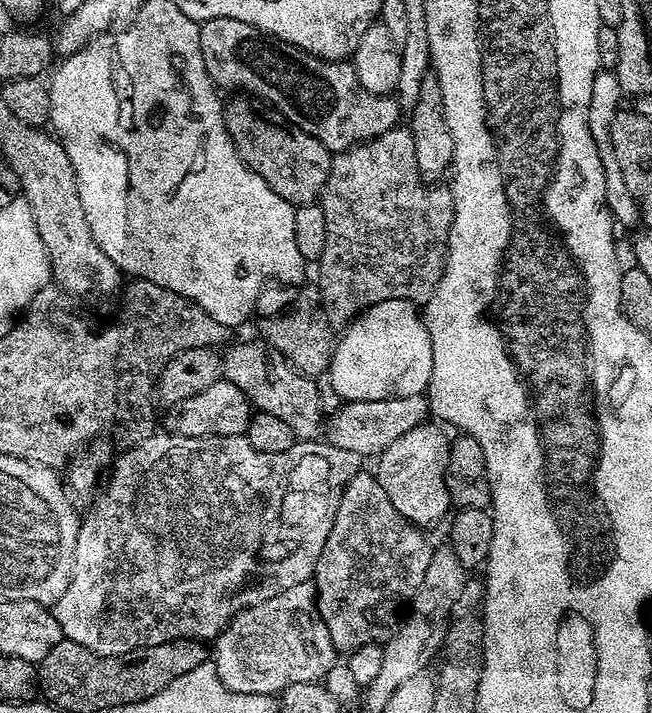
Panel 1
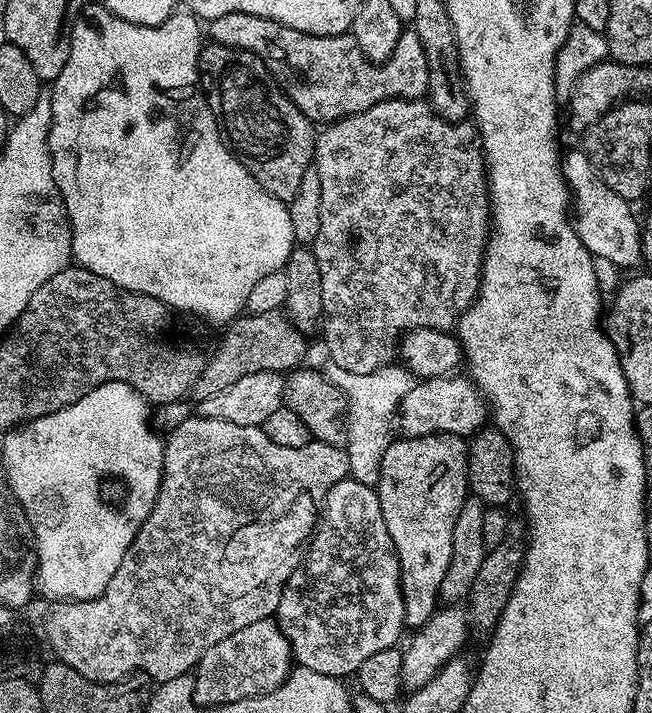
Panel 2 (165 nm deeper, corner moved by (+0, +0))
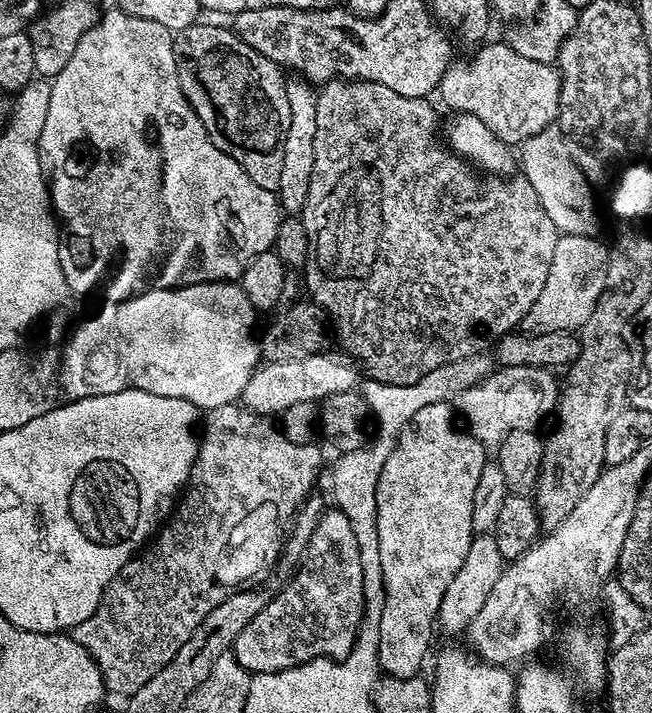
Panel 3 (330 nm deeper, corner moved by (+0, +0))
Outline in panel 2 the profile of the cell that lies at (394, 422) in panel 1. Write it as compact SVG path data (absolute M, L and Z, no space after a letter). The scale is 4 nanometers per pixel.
M464 374L430 376L413 383L398 409L398 428L404 436L450 434L471 438L490 420L490 409L476 385Z

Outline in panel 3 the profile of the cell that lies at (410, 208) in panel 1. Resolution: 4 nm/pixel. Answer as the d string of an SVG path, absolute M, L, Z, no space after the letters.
M338 79L323 85L316 98L318 134L314 134L314 174L310 174L310 194L306 194L306 206L302 213L306 238L308 239L308 261L302 266L304 284L308 287L309 292L307 295L312 303L319 306L324 311L324 315L328 317L335 339L336 336L340 339L341 345L339 344L339 347L351 356L371 379L394 386L410 386L414 382L418 382L418 378L426 378L426 374L438 370L438 366L446 366L450 362L458 362L459 360L470 360L474 356L481 355L485 350L491 349L500 339L500 336L515 333L523 325L525 314L531 310L534 302L538 302L538 294L542 294L542 286L546 286L546 274L550 274L550 262L554 259L554 246L562 234L556 229L554 222L550 222L546 210L542 210L542 202L538 202L538 194L534 194L534 186L530 186L530 182L525 176L512 174L505 178L500 174L485 174L469 164L467 160L457 156L441 141L440 145L436 141L436 112L428 103L429 101L424 98L406 98L402 94L394 94L394 90L390 90L390 86L382 86L378 82L370 82L369 80Z

